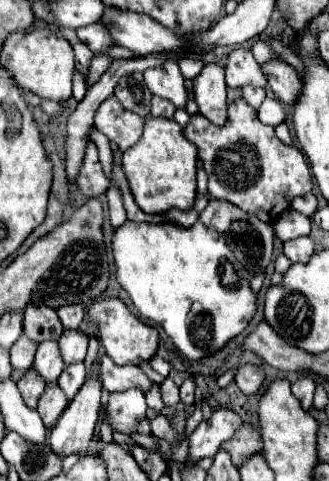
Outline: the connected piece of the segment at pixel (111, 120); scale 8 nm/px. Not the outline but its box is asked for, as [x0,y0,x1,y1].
[94,95,144,151]

